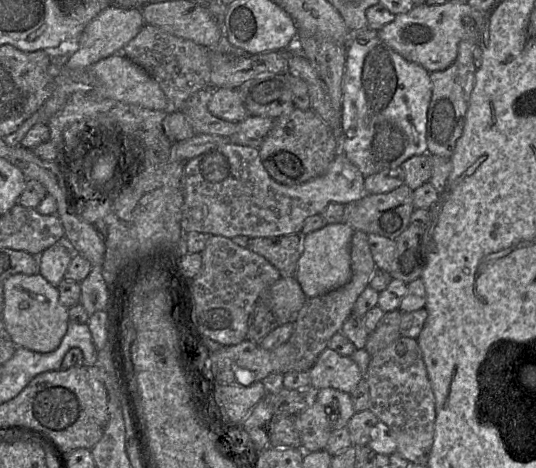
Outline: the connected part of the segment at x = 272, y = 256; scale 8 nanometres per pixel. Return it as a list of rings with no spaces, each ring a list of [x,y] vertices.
[[[301,233],[249,238],[247,248],[269,261],[281,277],[295,276],[302,251]]]

